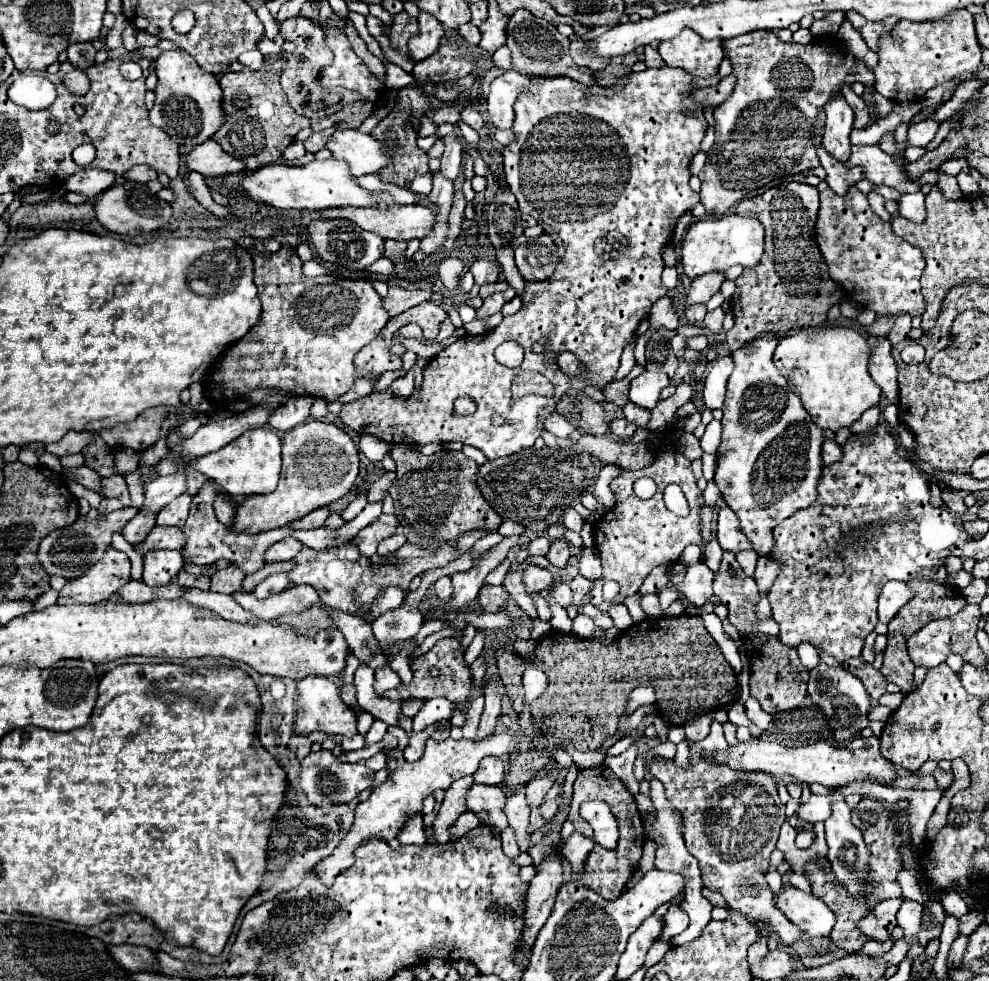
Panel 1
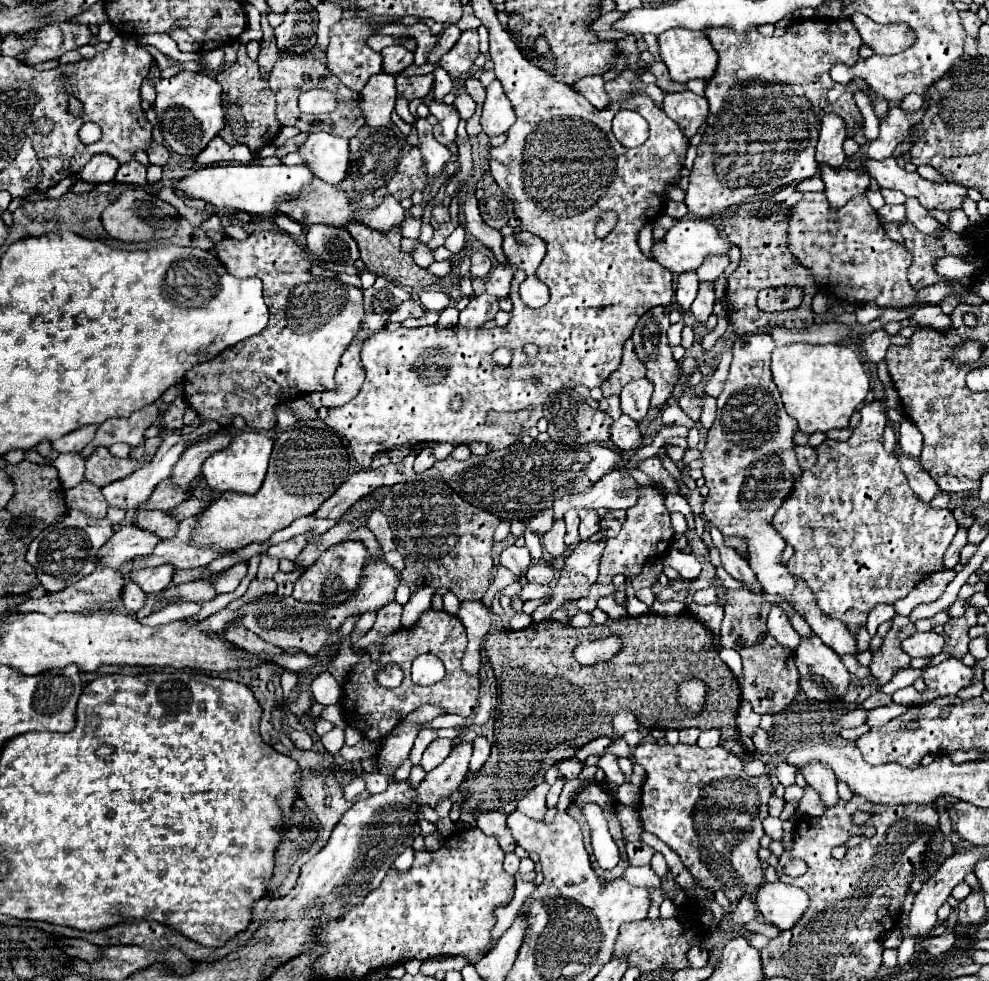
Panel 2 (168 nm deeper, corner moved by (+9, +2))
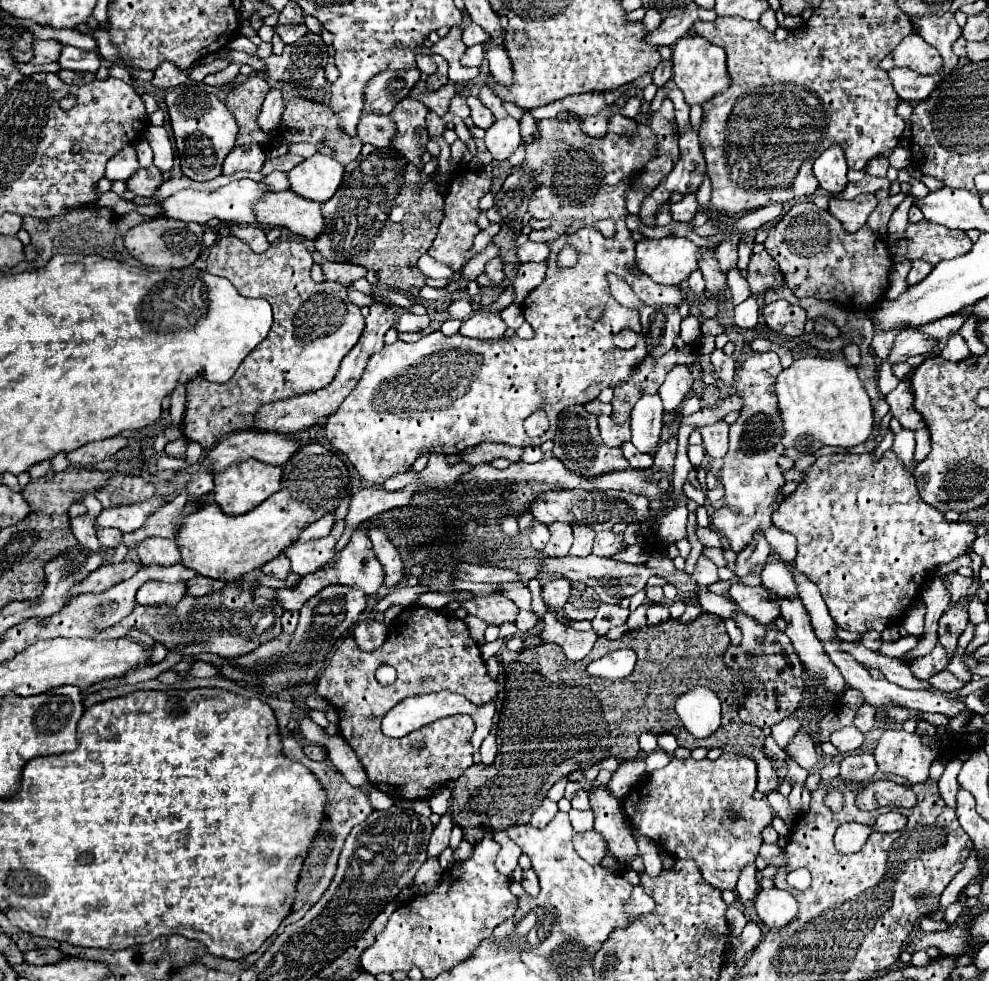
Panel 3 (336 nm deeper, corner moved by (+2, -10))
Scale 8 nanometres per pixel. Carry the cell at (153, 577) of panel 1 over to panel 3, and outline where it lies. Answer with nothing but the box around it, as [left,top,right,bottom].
[137,581,185,605]

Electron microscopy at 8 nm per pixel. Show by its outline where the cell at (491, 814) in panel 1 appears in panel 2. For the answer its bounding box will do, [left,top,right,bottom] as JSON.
[478,813,514,853]

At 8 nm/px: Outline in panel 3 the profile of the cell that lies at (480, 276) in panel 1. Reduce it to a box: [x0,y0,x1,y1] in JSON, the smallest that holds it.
[485,257,505,285]

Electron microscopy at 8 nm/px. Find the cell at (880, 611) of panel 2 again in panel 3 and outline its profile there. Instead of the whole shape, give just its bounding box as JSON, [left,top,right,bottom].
[861,631,881,651]

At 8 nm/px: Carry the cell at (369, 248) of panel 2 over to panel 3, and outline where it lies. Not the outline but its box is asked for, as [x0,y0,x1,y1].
[315,145,443,297]

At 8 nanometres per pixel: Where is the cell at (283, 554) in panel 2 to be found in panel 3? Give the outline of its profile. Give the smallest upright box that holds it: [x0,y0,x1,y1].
[285,521,345,575]

